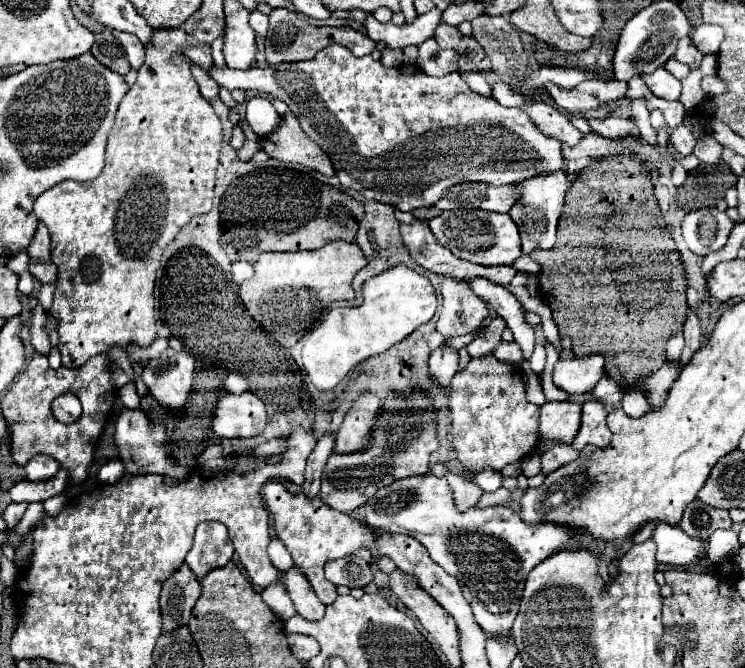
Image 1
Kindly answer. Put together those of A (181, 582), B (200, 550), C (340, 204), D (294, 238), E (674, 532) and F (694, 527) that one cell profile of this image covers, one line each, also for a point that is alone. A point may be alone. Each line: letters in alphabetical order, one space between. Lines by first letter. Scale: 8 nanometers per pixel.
A
B
C D
E
F

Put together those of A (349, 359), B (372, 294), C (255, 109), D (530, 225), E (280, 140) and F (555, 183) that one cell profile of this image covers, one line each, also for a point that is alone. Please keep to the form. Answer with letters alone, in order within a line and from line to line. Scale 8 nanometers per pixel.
A B
C
D F
E

